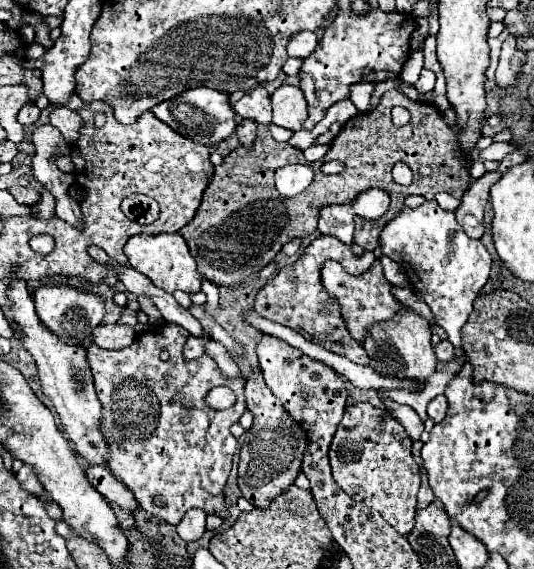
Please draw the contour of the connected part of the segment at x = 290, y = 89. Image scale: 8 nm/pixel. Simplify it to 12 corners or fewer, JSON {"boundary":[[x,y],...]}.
{"boundary":[[295,85],[273,95],[273,123],[299,131],[307,101]]}

